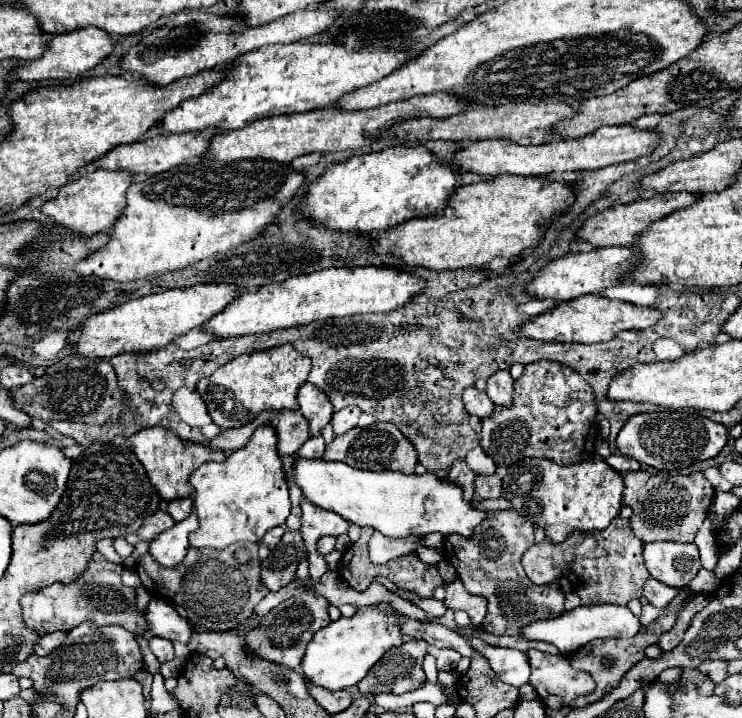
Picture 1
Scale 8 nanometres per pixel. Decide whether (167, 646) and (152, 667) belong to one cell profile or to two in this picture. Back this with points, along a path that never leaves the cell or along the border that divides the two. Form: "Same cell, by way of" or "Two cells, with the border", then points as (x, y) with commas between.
Two cells, with the border (149, 635), (149, 647), (151, 648), (151, 651), (155, 654), (155, 657), (157, 657), (157, 659), (162, 664)

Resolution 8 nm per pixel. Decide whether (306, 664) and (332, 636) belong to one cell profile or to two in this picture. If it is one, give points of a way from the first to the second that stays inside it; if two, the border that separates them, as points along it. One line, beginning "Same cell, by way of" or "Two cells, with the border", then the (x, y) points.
Same cell, by way of (323, 652)

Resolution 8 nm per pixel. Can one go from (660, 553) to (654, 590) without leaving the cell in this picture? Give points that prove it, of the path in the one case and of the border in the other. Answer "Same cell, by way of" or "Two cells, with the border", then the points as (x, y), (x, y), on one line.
Two cells, with the border (650, 578), (657, 579), (657, 581), (661, 581), (661, 583), (665, 583), (665, 585), (670, 585), (671, 587), (685, 587)

